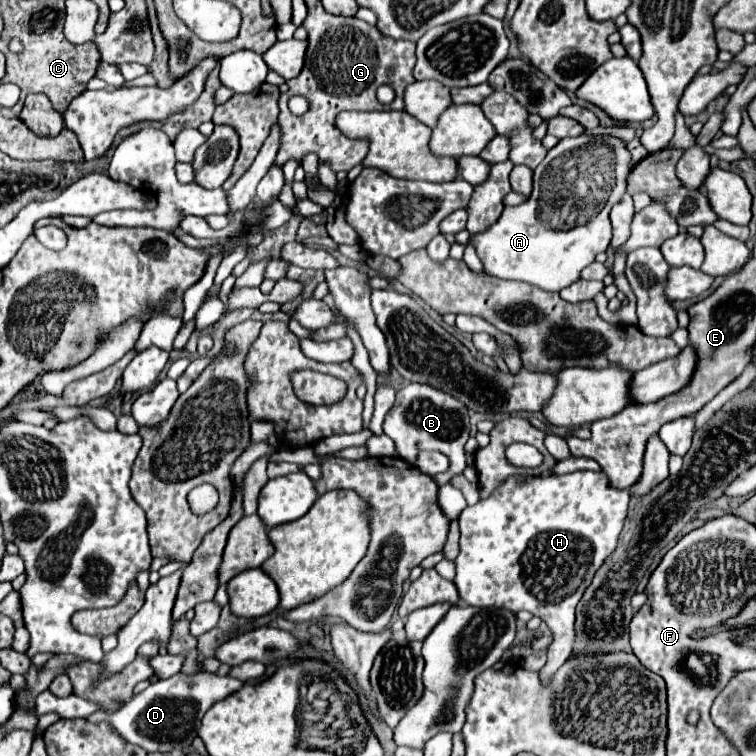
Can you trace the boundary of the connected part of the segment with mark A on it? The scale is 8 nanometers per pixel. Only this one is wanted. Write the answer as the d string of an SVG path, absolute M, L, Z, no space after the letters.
M578 136L578 138L562 138L548 154L546 158L542 160L542 164L538 164L538 168L534 170L534 190L530 194L530 198L522 204L518 204L516 208L512 206L506 206L502 216L486 230L486 232L478 232L478 234L472 234L470 236L470 244L476 248L476 254L478 258L482 260L484 268L488 274L496 276L496 278L502 278L502 280L522 280L522 282L528 282L528 284L534 284L542 290L552 290L552 292L560 292L562 288L570 286L572 282L576 282L580 278L580 272L590 266L596 258L596 254L600 252L606 252L608 246L610 246L610 240L612 240L612 226L610 226L610 208L624 196L626 192L626 176L630 172L630 152L626 148L626 142L616 138L616 136Z

